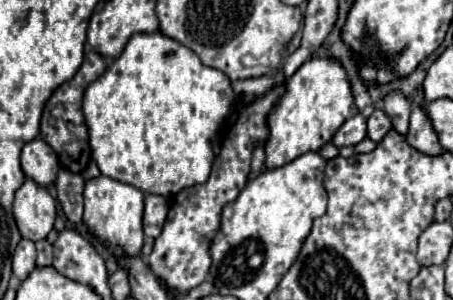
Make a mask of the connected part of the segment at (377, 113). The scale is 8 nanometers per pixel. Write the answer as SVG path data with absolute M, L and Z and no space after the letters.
M375 109L373 115L367 119L367 127L369 127L367 137L379 143L391 131L391 121L389 121L389 117L381 109Z

